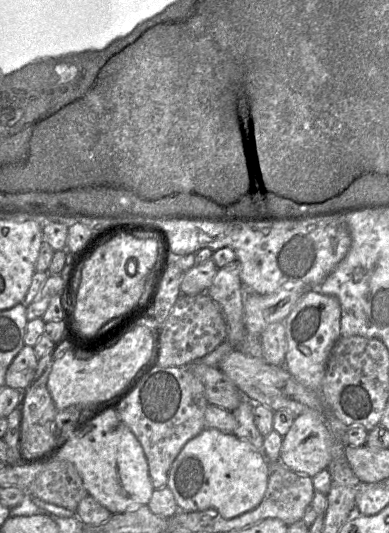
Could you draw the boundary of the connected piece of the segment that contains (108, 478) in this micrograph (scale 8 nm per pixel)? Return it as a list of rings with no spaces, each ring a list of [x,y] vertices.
[[[109,410],[79,425],[56,459],[71,462],[88,495],[112,514],[147,505],[155,490],[142,445],[119,417],[117,410]]]

